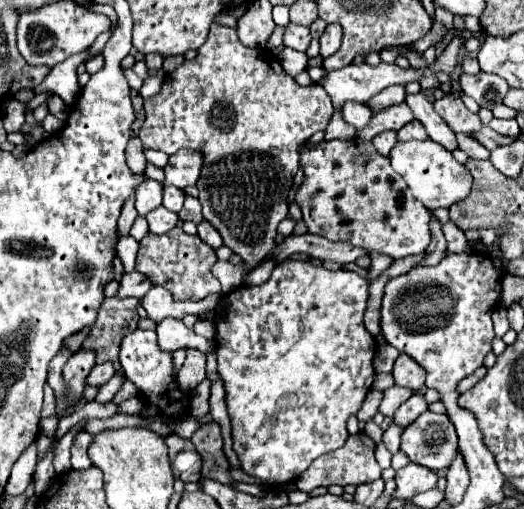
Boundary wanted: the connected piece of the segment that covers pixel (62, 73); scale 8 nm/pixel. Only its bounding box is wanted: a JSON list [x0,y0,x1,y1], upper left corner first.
[34,49,90,105]

